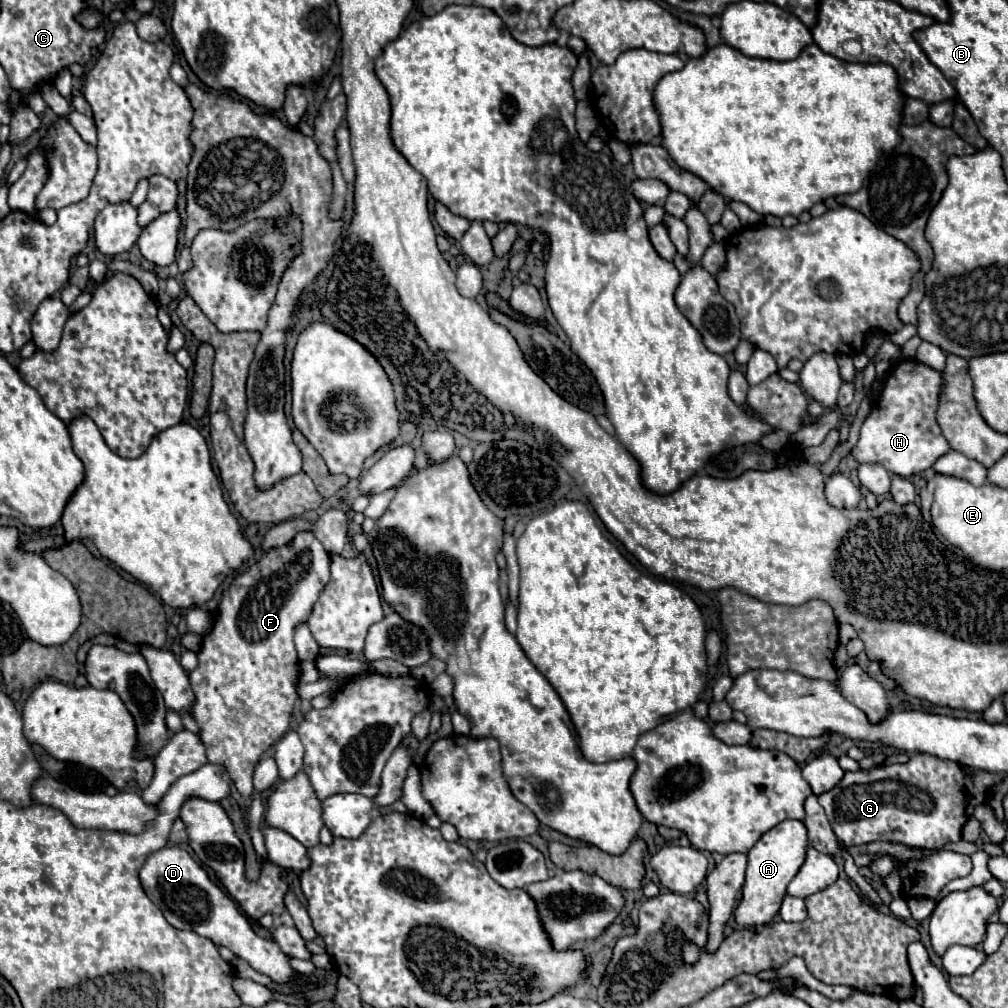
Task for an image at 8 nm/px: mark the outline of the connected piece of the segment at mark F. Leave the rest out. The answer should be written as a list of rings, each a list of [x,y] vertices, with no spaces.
[[[302,531],[298,533],[294,539],[292,539],[292,547],[284,545],[284,547],[276,547],[276,549],[270,549],[256,565],[252,565],[246,573],[238,575],[230,589],[224,593],[224,597],[220,599],[218,607],[220,607],[220,617],[218,621],[214,623],[212,631],[204,637],[204,643],[202,643],[202,649],[198,651],[198,667],[190,673],[190,685],[192,685],[192,691],[194,691],[194,705],[190,707],[190,715],[194,717],[194,721],[198,723],[200,727],[200,739],[206,747],[206,753],[208,753],[208,761],[210,763],[218,763],[218,765],[224,765],[228,767],[230,775],[232,775],[232,781],[236,785],[236,789],[240,791],[242,797],[248,797],[252,793],[252,773],[254,773],[254,767],[258,765],[260,757],[288,731],[288,723],[290,723],[290,715],[292,715],[292,709],[294,709],[294,703],[298,699],[298,653],[296,653],[296,647],[294,647],[294,627],[302,621],[308,621],[310,617],[310,611],[322,591],[322,587],[328,583],[330,579],[330,555],[326,553],[324,545],[316,539],[316,535],[312,531]]]

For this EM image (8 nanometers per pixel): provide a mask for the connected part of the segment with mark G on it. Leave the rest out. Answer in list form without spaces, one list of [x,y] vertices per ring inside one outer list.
[[[918,753],[904,765],[880,765],[868,771],[848,771],[842,781],[818,797],[826,817],[844,849],[868,845],[870,841],[884,841],[884,835],[894,835],[894,843],[904,843],[918,849],[938,849],[946,843],[958,843],[962,829],[972,817],[970,795],[960,789],[960,783],[976,783],[978,787],[994,787],[1002,783],[1004,775],[988,771],[964,771],[954,761],[936,759]]]

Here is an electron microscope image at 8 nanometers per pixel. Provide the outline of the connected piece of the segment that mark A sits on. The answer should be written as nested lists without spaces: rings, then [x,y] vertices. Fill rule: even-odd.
[[[798,819],[782,821],[758,839],[758,843],[748,853],[748,869],[746,869],[746,881],[742,887],[742,901],[734,911],[736,923],[740,927],[764,925],[778,915],[778,909],[786,895],[786,887],[794,879],[798,869],[802,867],[808,847],[810,847],[808,829],[804,821],[798,821]]]

